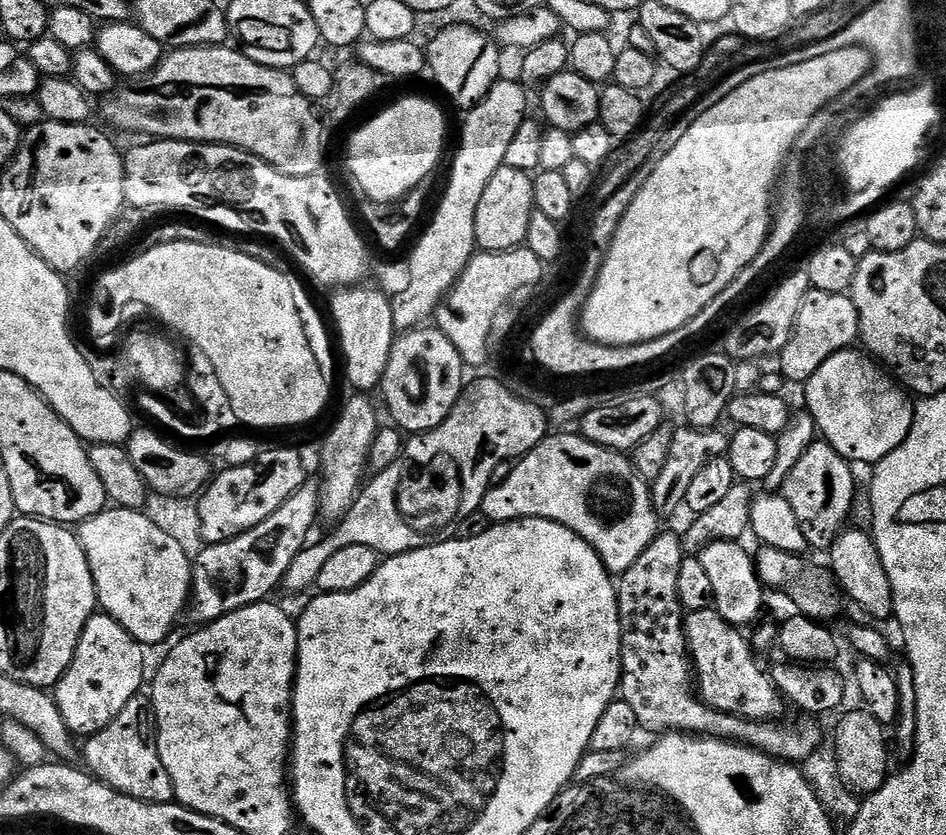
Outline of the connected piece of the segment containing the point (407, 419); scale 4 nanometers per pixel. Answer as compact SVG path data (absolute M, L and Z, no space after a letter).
M421 326L401 333L393 341L390 362L380 387L393 418L391 421L409 435L420 435L440 426L460 400L464 389L462 372L465 370L466 365L458 350L439 328Z

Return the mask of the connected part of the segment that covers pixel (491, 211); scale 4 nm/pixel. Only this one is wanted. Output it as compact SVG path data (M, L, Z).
M503 167L486 182L486 190L482 190L482 199L478 202L478 214L474 214L474 234L479 251L509 252L525 243L531 214L536 210L532 181L533 177L527 172Z

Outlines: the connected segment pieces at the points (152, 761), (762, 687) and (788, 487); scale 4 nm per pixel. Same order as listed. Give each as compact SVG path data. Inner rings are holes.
M151 695L130 698L110 726L83 741L82 756L83 752L87 771L114 790L147 804L173 803L174 785L166 766L162 766L156 745L156 711Z
M715 607L700 609L697 612L688 612L684 618L684 633L688 639L688 651L694 669L694 680L698 685L698 695L704 703L714 710L734 714L744 722L758 720L775 721L784 712L785 697L782 695L771 675L756 661L757 653L747 635L743 636L741 629L735 624L726 622L722 614Z
M817 442L810 446L810 450L806 450L806 454L802 454L802 458L798 458L798 466L790 470L782 495L786 502L790 502L798 518L809 549L831 549L837 536L845 531L852 503L856 500L856 476L852 469L853 465L842 454L836 453L831 445Z

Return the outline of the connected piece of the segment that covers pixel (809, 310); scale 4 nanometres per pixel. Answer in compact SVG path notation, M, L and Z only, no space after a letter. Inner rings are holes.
M809 291L802 302L802 310L796 319L792 336L778 353L778 371L785 381L803 385L831 355L851 349L860 334L860 319L851 295Z

